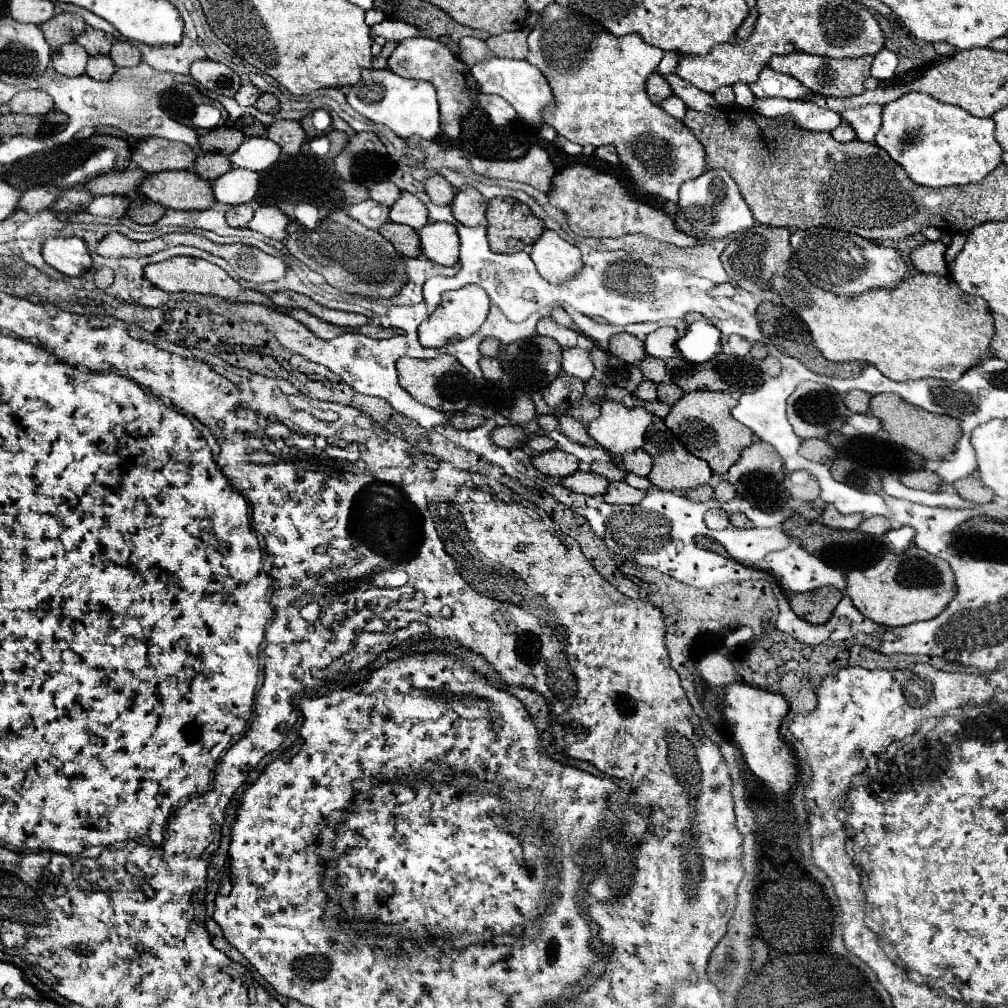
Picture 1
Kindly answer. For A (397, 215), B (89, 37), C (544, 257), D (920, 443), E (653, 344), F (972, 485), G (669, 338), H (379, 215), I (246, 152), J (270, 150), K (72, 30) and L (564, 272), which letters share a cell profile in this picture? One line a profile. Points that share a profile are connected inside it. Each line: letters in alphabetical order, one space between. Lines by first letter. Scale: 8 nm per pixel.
A
B
C L
D
E G
F
H
I J
K

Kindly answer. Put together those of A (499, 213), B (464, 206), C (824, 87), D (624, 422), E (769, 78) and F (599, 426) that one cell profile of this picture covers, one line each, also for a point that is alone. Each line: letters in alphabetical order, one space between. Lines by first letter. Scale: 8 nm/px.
A
B
C
D F
E

